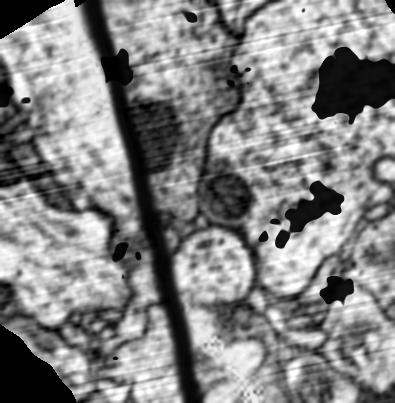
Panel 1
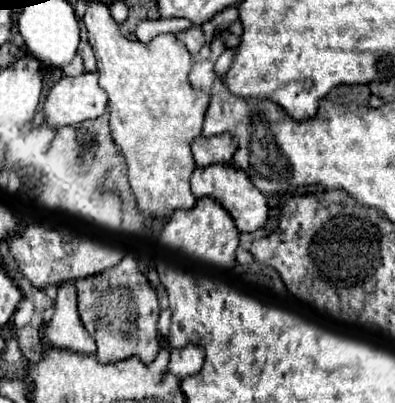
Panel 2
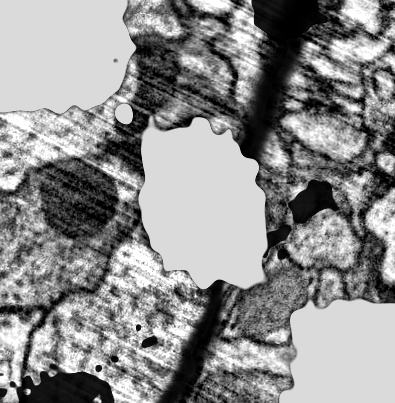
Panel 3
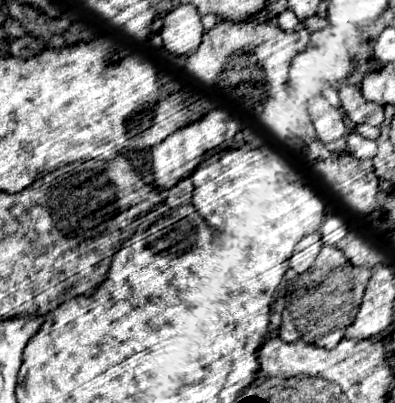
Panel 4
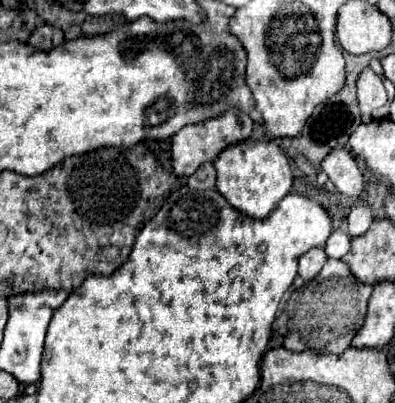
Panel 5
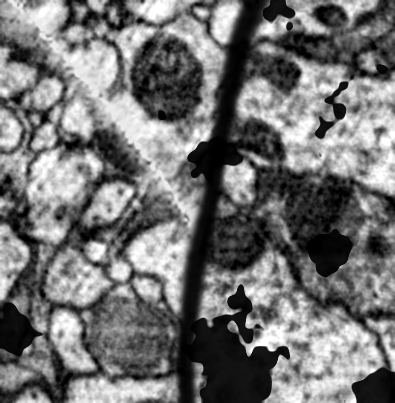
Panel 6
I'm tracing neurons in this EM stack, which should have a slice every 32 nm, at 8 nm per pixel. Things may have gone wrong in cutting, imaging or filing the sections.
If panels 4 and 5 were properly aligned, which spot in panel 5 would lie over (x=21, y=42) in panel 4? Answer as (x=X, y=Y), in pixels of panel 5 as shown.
(x=39, y=34)

